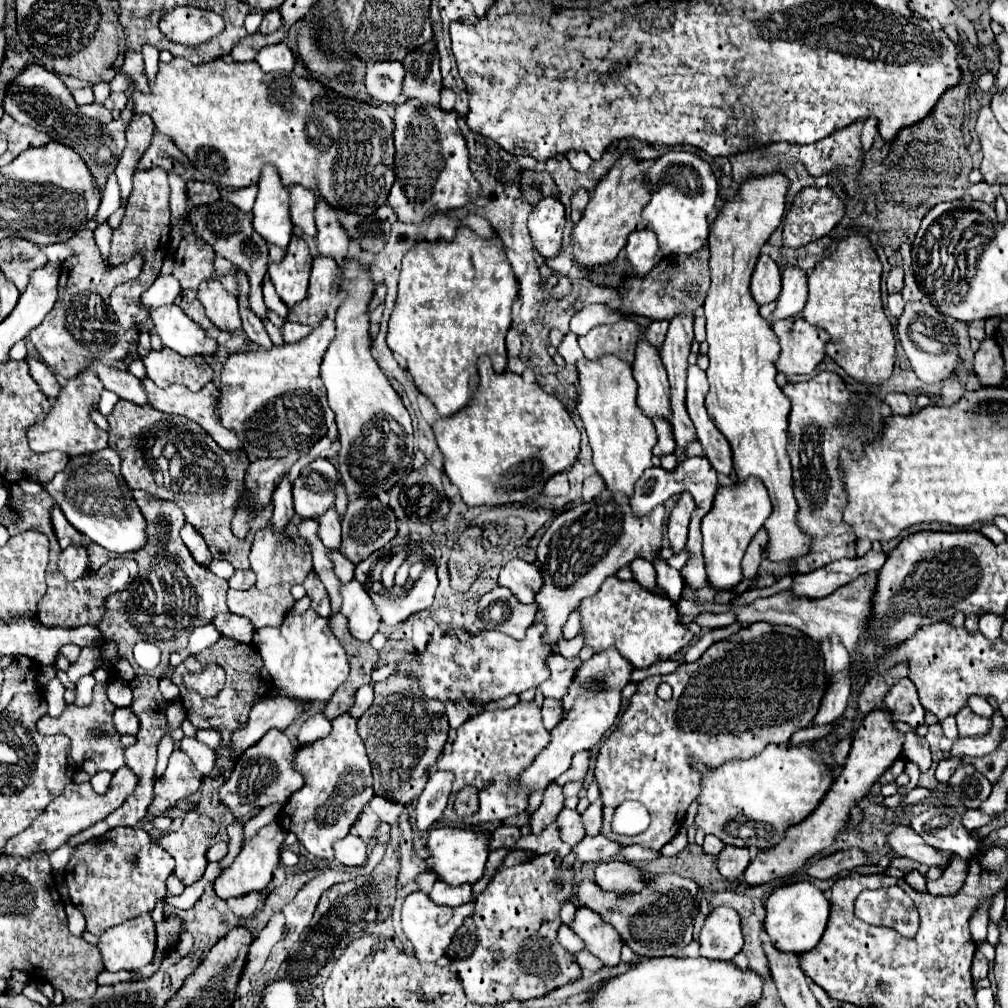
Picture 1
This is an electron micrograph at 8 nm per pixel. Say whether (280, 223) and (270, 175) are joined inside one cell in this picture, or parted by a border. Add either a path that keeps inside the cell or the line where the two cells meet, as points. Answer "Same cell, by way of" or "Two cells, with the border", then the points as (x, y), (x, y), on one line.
Same cell, by way of (267, 199)

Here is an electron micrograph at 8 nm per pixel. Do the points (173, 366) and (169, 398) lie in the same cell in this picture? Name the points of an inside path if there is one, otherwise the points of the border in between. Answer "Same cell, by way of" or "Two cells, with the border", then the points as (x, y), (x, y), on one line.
Two cells, with the border (146, 377), (149, 377), (162, 389), (168, 388), (173, 384), (180, 384), (192, 391), (199, 391), (205, 384), (212, 381)

